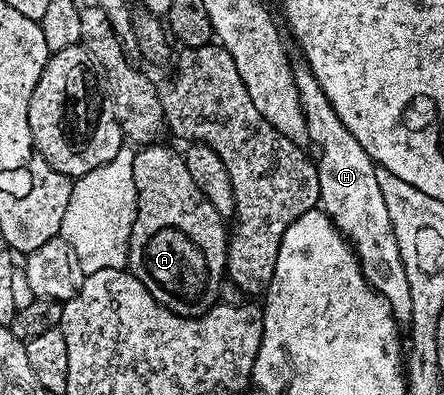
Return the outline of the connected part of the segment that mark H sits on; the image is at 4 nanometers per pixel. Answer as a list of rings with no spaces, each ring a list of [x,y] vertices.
[[[299,60],[292,65],[293,80],[301,96],[301,108],[305,112],[305,124],[310,145],[319,149],[317,165],[319,168],[319,206],[324,214],[331,217],[331,222],[337,227],[344,238],[351,244],[351,249],[359,258],[359,267],[363,270],[365,280],[389,304],[396,323],[410,323],[413,312],[413,296],[409,296],[409,276],[405,272],[405,264],[401,260],[401,252],[397,248],[397,236],[393,236],[393,220],[389,220],[389,207],[381,197],[381,184],[377,184],[377,167],[373,159],[357,144],[353,132],[341,124],[341,116],[333,112],[333,104],[329,104],[329,96],[317,84],[317,76],[307,66],[306,62]]]

